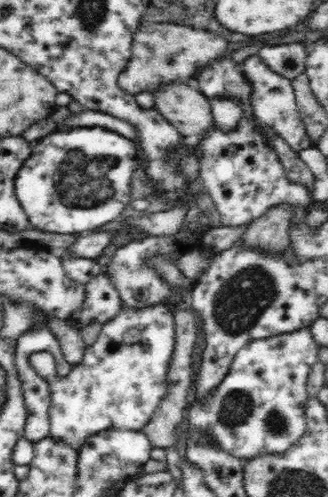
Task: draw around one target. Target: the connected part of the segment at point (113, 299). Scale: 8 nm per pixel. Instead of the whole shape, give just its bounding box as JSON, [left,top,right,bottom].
[66,273,122,331]

